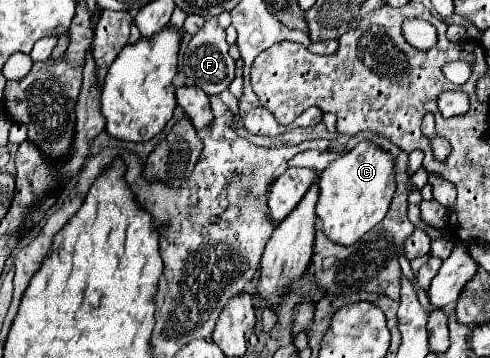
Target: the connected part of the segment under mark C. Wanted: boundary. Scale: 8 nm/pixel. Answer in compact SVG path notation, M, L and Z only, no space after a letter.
M364 140L354 150L334 160L320 174L320 196L316 204L316 216L322 220L322 232L328 240L340 246L350 246L386 216L388 206L392 202L392 194L396 190L392 168L392 156Z

